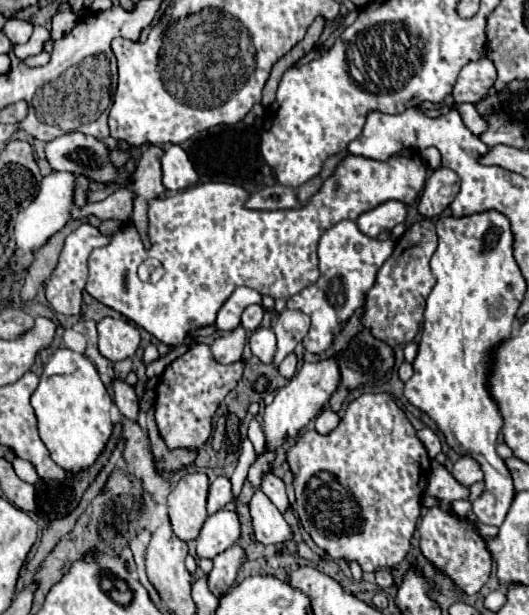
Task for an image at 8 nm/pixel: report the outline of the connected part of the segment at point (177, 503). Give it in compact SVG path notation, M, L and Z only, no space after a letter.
M204 473L184 475L176 489L168 495L168 515L174 535L182 541L192 541L198 537L208 513L208 477Z

